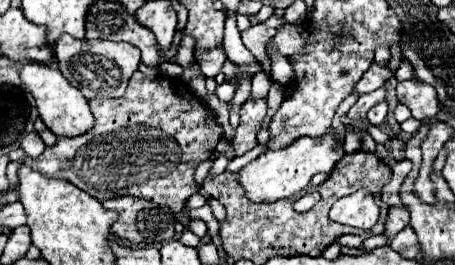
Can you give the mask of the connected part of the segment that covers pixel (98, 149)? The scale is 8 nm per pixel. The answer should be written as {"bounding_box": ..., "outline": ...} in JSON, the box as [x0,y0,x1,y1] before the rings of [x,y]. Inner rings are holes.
{"bounding_box":[25,70,223,214],"outline":[[[137,70],[129,78],[123,98],[95,98],[89,100],[89,108],[95,116],[95,126],[91,130],[73,138],[57,138],[57,142],[47,146],[39,158],[27,158],[25,164],[47,176],[65,178],[101,202],[131,194],[153,200],[159,206],[171,208],[173,214],[179,214],[185,208],[185,200],[197,192],[195,168],[213,154],[217,142],[223,138],[223,126],[217,122],[209,106],[203,104],[195,92],[183,88],[177,80],[167,76],[149,78]]]}

